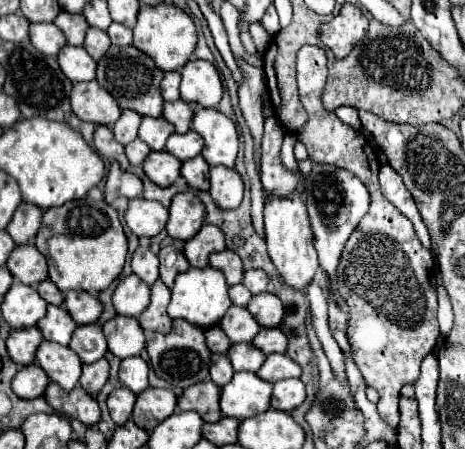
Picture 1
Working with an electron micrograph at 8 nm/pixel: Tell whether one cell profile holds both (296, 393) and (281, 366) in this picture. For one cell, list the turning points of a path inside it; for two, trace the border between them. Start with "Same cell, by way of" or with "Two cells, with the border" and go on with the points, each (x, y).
Two cells, with the border (273, 384), (277, 383), (278, 381), (281, 381), (282, 379), (300, 378)

